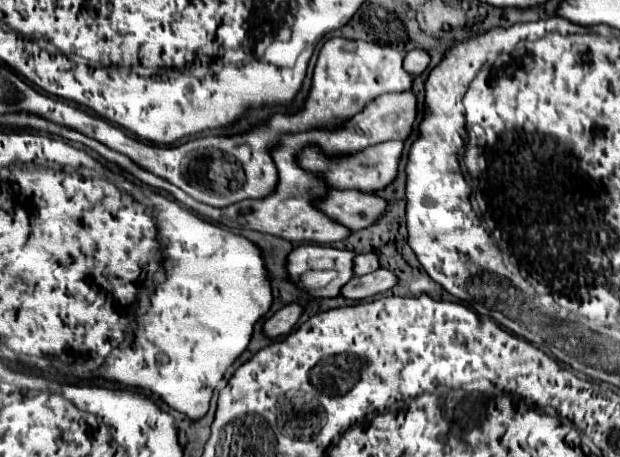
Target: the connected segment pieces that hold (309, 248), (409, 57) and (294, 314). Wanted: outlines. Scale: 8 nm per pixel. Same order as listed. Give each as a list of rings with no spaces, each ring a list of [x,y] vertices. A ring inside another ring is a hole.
[[[299,245],[287,255],[287,277],[297,281],[303,271],[309,269],[333,269],[337,277],[321,287],[311,291],[311,297],[337,297],[341,287],[353,277],[353,257],[355,253],[335,249],[335,247],[319,247],[319,245]]]
[[[413,49],[405,55],[403,63],[405,63],[405,71],[409,71],[411,75],[421,75],[429,65],[429,55],[423,49]]]
[[[285,305],[283,309],[279,309],[275,315],[271,315],[265,323],[263,323],[263,333],[271,339],[275,337],[281,337],[281,335],[287,335],[293,325],[297,323],[299,315],[301,315],[301,307],[299,305]]]

